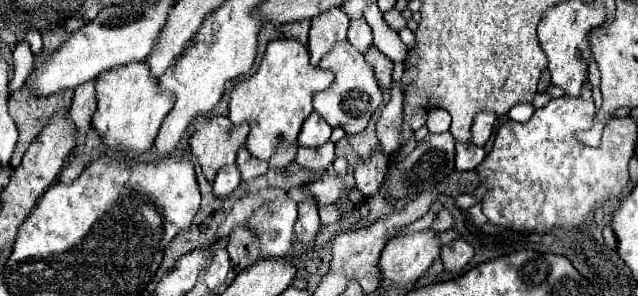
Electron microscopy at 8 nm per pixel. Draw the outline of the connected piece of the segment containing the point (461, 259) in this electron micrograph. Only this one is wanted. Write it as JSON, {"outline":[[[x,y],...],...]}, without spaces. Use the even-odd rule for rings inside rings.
{"outline":[[[457,238],[441,248],[441,262],[447,272],[463,270],[471,258],[473,258],[473,246],[463,238]]]}

